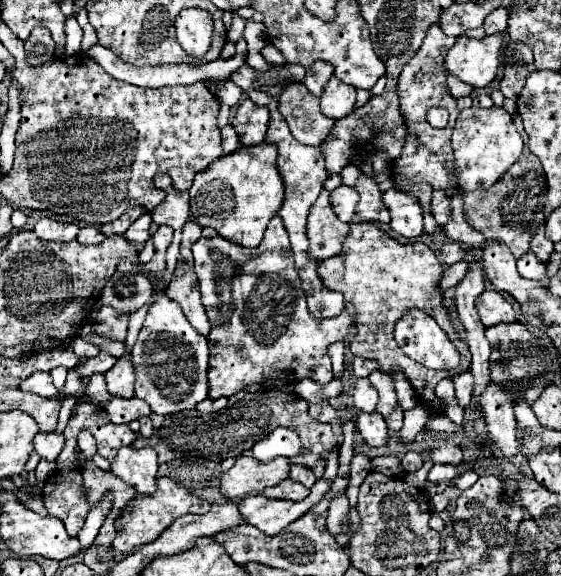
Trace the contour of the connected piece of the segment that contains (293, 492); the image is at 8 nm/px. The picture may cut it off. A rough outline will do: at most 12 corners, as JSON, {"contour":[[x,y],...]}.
{"contour":[[284,479],[266,487],[264,497],[300,501],[308,495],[302,483]]}

